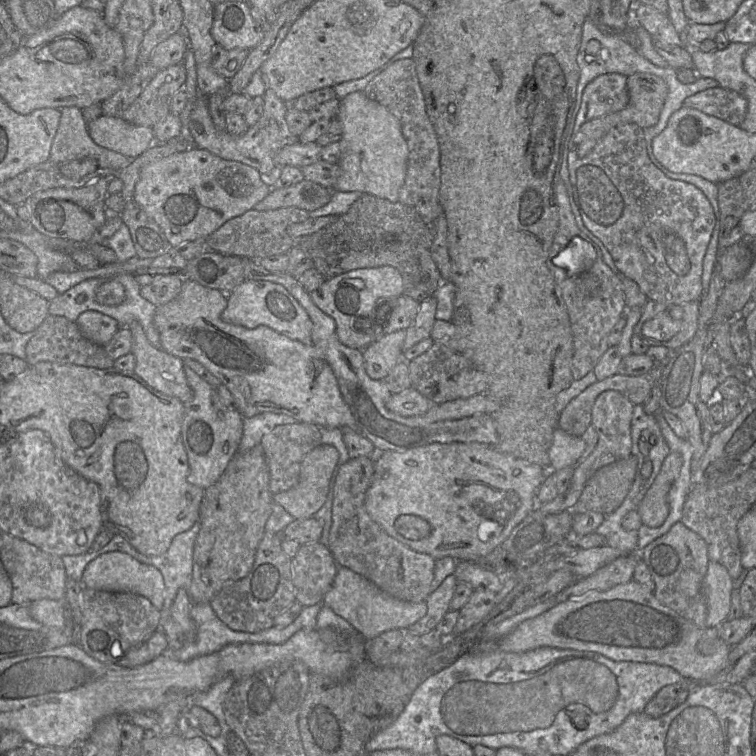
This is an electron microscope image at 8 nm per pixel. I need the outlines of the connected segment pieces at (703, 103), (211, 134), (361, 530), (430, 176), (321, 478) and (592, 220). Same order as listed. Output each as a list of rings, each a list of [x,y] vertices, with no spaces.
[[[721,86],[687,97],[683,105],[738,127],[745,119],[748,109],[748,101],[744,96]]]
[[[266,89],[264,95],[264,109],[260,119],[250,126],[242,135],[233,135],[226,130],[218,130],[211,118],[208,106],[208,97],[199,95],[192,103],[188,129],[195,147],[205,149],[212,154],[231,161],[237,161],[254,167],[261,174],[270,172],[274,167],[274,157],[283,147],[298,142],[298,137],[289,129],[286,122],[287,108],[273,90]]]
[[[351,458],[339,467],[333,491],[332,525],[326,546],[339,566],[363,576],[390,596],[409,602],[423,602],[430,594],[436,560],[388,535],[366,511],[364,501],[372,480],[373,458]]]
[[[402,58],[390,64],[367,84],[364,93],[370,99],[386,107],[399,120],[408,146],[407,171],[398,202],[414,207],[421,198],[439,200],[440,149],[435,130],[426,111],[413,58]]]
[[[321,443],[303,458],[298,483],[287,491],[272,495],[273,501],[294,519],[313,517],[326,501],[338,458],[335,447]]]
[[[622,123],[610,129],[585,157],[578,157],[572,138],[569,141],[568,171],[571,186],[571,206],[579,228],[594,242],[602,242],[610,252],[619,273],[635,281],[648,300],[666,305],[679,305],[691,301],[700,301],[703,296],[702,273],[703,260],[715,226],[712,206],[705,195],[694,185],[672,180],[666,177],[650,160],[644,129],[635,123]]]

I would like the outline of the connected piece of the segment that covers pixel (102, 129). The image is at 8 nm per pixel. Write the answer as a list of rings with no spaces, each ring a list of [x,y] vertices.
[[[101,115],[87,124],[93,141],[129,158],[136,158],[155,143],[151,127],[131,124],[121,117]]]

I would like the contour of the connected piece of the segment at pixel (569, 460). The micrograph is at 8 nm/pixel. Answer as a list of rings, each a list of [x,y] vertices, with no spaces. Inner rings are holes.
[[[560,427],[553,433],[549,449],[550,470],[574,467],[581,459],[586,444],[581,437],[573,436]]]

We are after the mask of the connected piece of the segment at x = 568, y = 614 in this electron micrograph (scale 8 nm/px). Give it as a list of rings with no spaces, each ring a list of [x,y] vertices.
[[[629,581],[605,591],[593,590],[560,602],[550,610],[520,623],[496,646],[510,653],[541,647],[573,649],[601,654],[616,662],[668,666],[683,678],[703,681],[725,666],[731,650],[716,627],[699,627],[661,604],[654,592]]]

